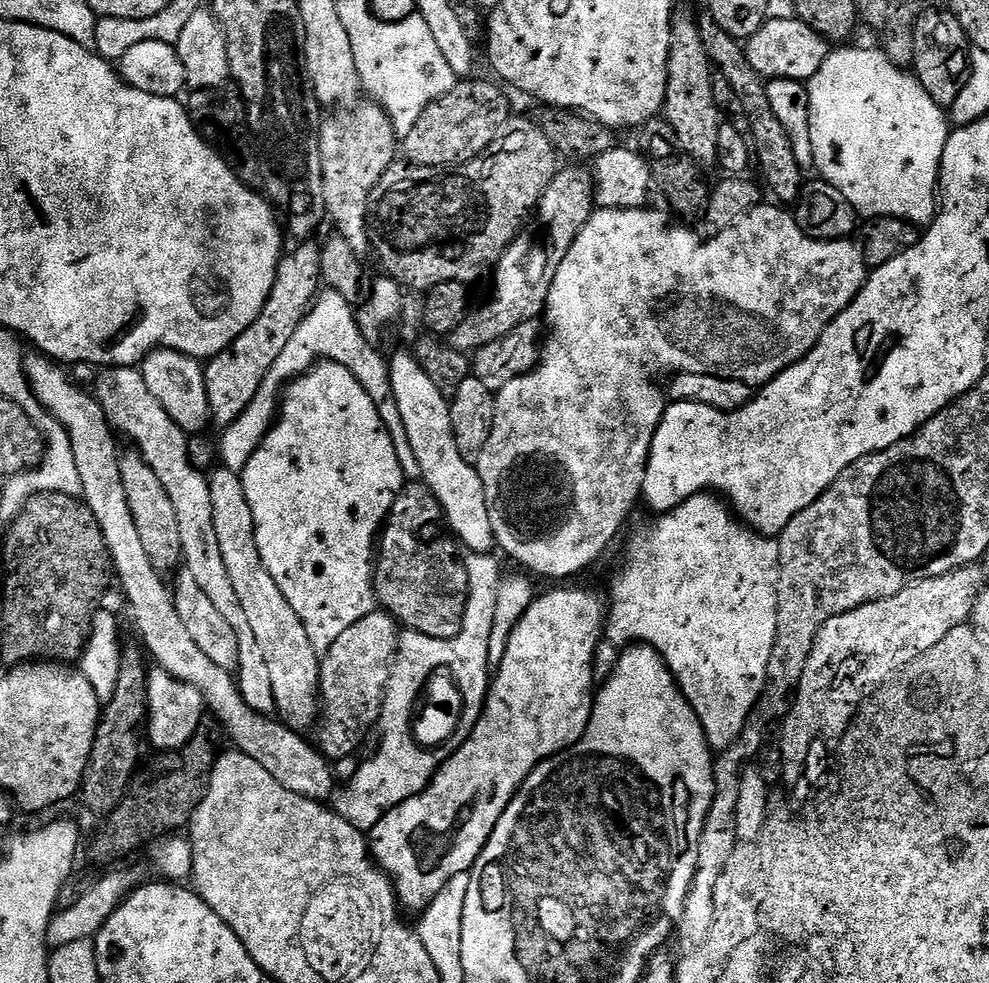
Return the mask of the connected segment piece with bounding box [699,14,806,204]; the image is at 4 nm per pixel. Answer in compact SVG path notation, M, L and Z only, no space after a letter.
M710 14L701 15L699 21L702 46L706 46L706 54L712 60L713 69L726 76L727 81L738 94L738 98L742 100L746 114L749 115L756 143L755 163L760 163L761 174L764 175L775 196L782 200L780 202L794 204L800 196L806 172L800 167L798 158L794 158L794 146L790 146L790 134L786 134L782 122L778 122L774 110L770 110L770 98L766 98L764 77L759 76L754 70L754 66L748 61L745 45L741 41L735 40L730 34L726 34L726 30L722 30L722 26L718 26L718 22L714 22L714 18Z

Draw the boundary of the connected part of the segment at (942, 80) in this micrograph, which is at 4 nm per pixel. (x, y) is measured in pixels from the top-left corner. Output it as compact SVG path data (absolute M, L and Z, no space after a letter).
M947 7L928 8L925 12L921 11L916 17L914 26L914 58L911 67L914 69L914 75L919 80L920 85L934 98L934 102L939 108L951 110L952 107L961 103L964 87L968 85L968 77L972 74L972 53L970 41L966 30L962 30L962 22Z

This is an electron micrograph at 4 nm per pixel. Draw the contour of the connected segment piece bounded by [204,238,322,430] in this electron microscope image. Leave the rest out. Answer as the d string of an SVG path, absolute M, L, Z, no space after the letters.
M312 238L301 241L298 248L281 257L270 298L267 299L266 306L258 318L231 346L213 356L205 365L204 381L207 401L210 402L209 415L212 417L213 425L218 426L217 429L223 430L233 424L246 406L254 400L266 374L315 303L322 284L322 246L319 241L314 241Z

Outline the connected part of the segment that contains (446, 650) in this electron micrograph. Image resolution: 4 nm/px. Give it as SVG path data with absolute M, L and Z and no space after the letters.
M486 552L464 556L464 565L468 571L468 601L460 633L453 640L420 638L414 644L418 650L418 659L414 661L416 665L442 664L462 686L462 695L466 697L466 708L462 710L464 730L471 730L480 720L484 702L488 698L490 669L494 670L501 664L514 626L536 597L536 590L528 580L530 578L523 573L517 572L518 574L508 576L500 583L500 564L494 557L495 555Z

